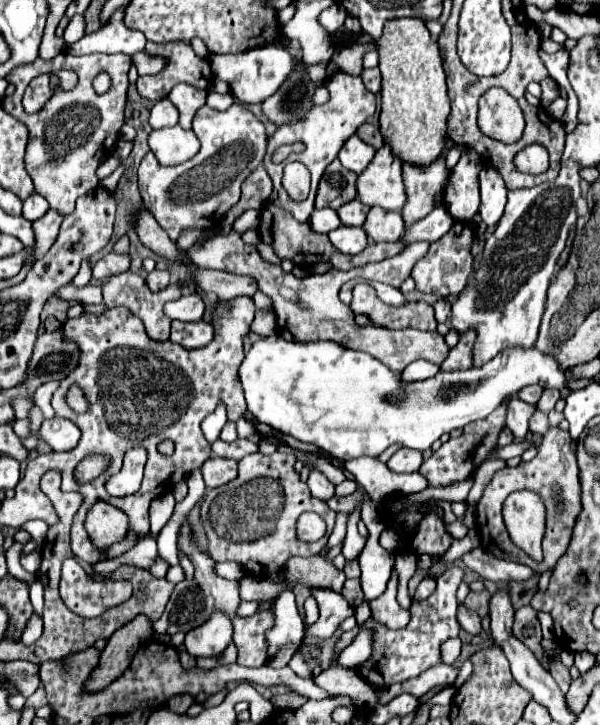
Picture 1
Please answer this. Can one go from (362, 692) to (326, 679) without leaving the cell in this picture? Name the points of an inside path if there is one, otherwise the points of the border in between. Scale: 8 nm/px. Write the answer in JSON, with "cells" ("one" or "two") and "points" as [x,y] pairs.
{"cells":"one","points":[[344,688]]}

